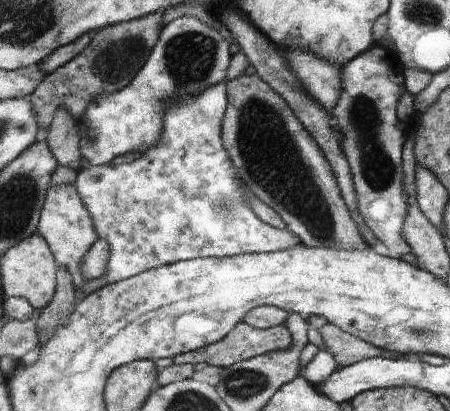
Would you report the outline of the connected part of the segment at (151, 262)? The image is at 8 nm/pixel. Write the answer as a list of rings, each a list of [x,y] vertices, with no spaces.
[[[226,81],[218,82],[214,86],[210,86],[208,90],[200,92],[198,96],[194,98],[178,98],[168,110],[166,110],[166,116],[164,116],[164,124],[162,124],[162,135],[158,144],[152,146],[150,150],[146,150],[141,157],[130,163],[110,165],[109,163],[97,166],[88,166],[84,169],[80,169],[77,174],[74,186],[78,191],[78,196],[82,199],[82,202],[86,205],[86,210],[90,211],[90,216],[93,218],[94,230],[97,230],[98,238],[104,238],[104,242],[108,244],[110,248],[110,259],[108,262],[108,268],[106,268],[106,274],[104,279],[110,282],[125,281],[128,278],[133,278],[146,270],[150,271],[154,268],[167,266],[179,261],[188,261],[189,259],[196,259],[201,257],[228,257],[239,256],[240,254],[255,254],[266,253],[273,251],[282,251],[288,248],[296,246],[300,243],[298,236],[294,232],[290,232],[287,228],[274,228],[270,224],[265,224],[253,213],[250,208],[250,202],[248,202],[249,188],[242,182],[242,179],[238,176],[232,160],[230,160],[229,152],[225,149],[222,142],[222,125],[224,124],[225,110],[228,108],[228,95],[225,90]]]

